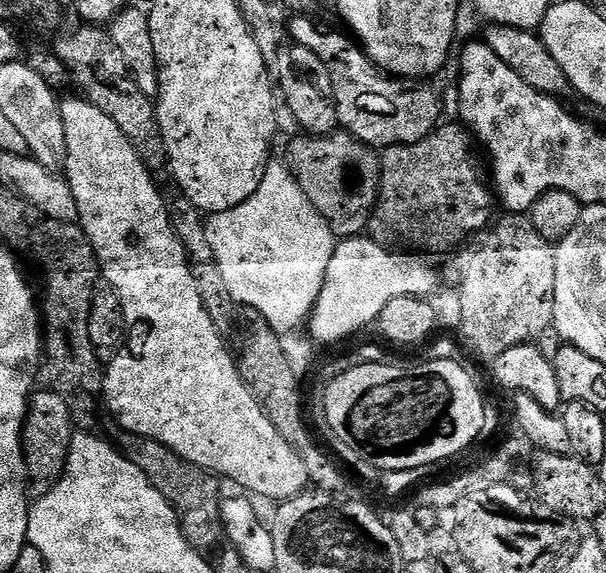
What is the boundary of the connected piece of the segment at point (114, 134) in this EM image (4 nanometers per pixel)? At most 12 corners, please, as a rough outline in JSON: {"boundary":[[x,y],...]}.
{"boundary":[[62,99],[63,175],[127,335],[128,432],[280,502],[305,463],[242,380],[142,153]]}

